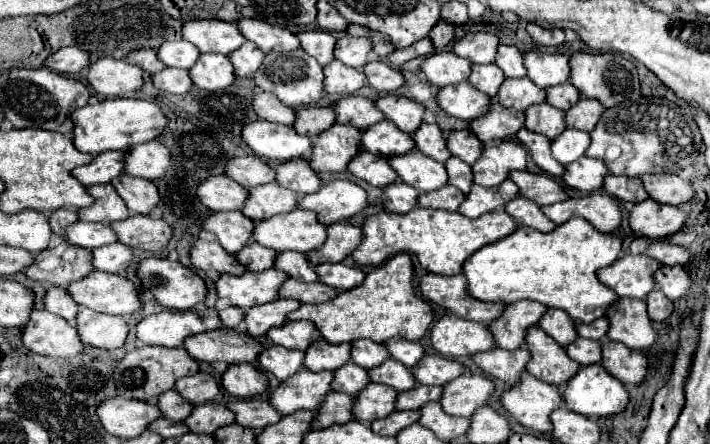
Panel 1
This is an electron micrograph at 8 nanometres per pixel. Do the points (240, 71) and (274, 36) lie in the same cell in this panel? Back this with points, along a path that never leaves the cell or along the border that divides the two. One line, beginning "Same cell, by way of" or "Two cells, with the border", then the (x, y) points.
Two cells, with the border (244, 40), (252, 41), (265, 54)

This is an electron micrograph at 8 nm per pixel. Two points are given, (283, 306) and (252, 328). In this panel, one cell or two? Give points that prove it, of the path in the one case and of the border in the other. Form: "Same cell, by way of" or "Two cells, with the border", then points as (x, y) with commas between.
Same cell, by way of (256, 331)

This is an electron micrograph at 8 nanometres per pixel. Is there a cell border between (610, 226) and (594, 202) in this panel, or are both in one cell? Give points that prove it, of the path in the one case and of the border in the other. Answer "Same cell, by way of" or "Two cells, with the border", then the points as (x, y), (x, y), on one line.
Same cell, by way of (608, 216)

